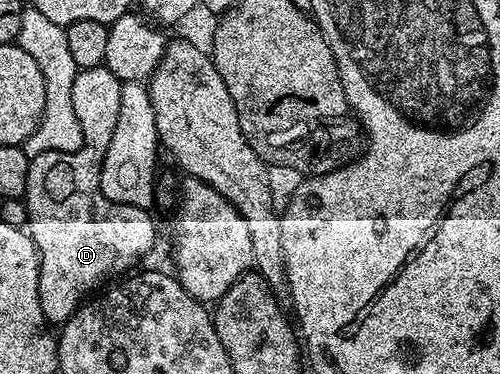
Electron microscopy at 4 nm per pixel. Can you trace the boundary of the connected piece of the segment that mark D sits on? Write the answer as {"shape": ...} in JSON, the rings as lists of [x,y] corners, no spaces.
{"shape":[[[105,65],[81,68],[72,85],[72,107],[76,112],[76,119],[80,121],[82,147],[70,152],[48,150],[30,158],[22,200],[26,206],[26,230],[41,257],[38,286],[41,311],[46,321],[52,325],[66,323],[89,295],[96,291],[96,287],[101,288],[104,285],[102,283],[113,274],[129,272],[132,269],[130,267],[140,262],[156,243],[156,225],[147,208],[113,202],[104,197],[103,190],[100,189],[104,157],[107,156],[109,142],[112,141],[113,130],[116,129],[120,115],[122,85],[123,82]]]}

